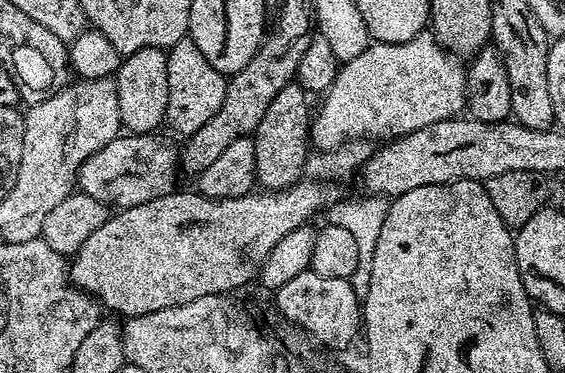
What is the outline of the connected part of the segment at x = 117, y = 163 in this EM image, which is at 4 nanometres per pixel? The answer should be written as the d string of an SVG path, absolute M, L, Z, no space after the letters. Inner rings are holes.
M126 132L104 144L100 152L88 156L88 160L84 160L84 164L78 169L77 189L92 196L92 200L100 200L107 208L148 204L148 200L173 194L176 189L174 181L178 178L178 166L180 170L180 150L172 143L157 138L158 136L154 132Z

